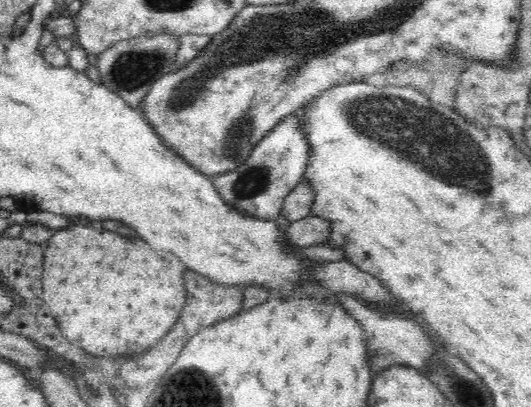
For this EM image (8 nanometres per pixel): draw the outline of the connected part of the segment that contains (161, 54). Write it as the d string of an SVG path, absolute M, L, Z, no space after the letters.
M160 32L151 36L141 35L119 41L114 47L97 55L97 67L102 79L100 84L104 84L107 89L112 89L132 108L140 108L154 82L165 73L175 70L178 37L179 35L170 32Z

